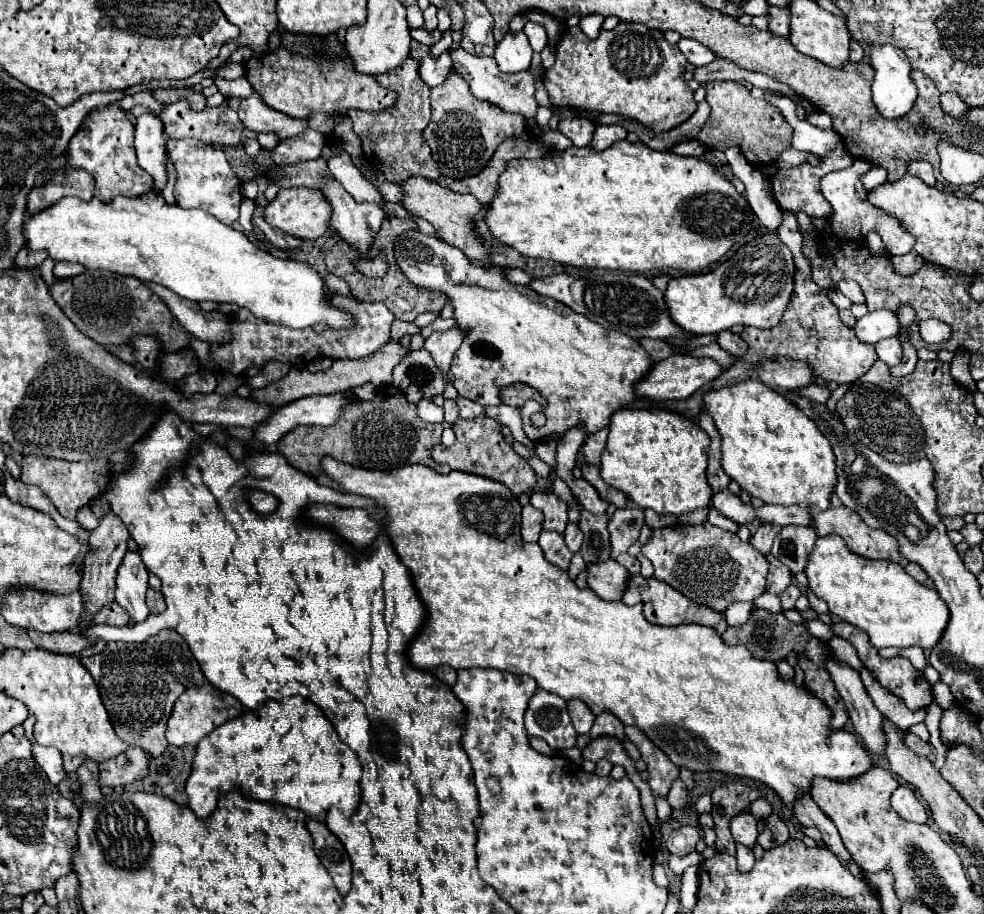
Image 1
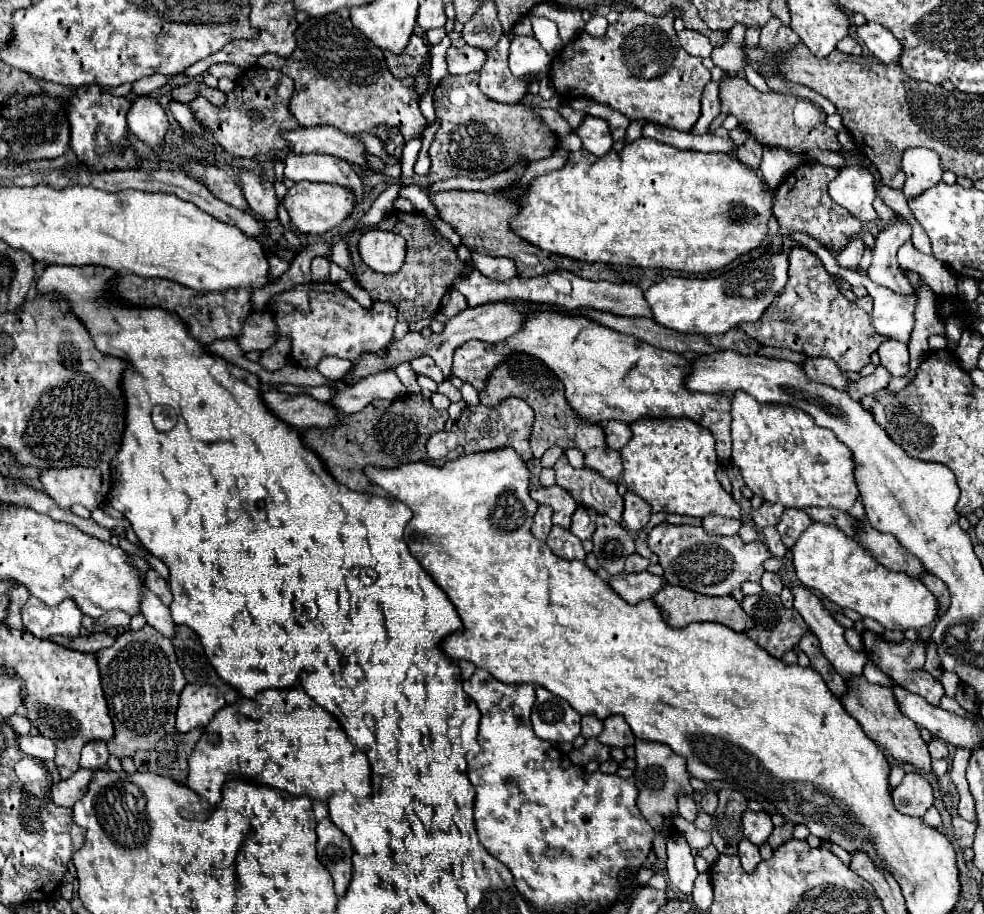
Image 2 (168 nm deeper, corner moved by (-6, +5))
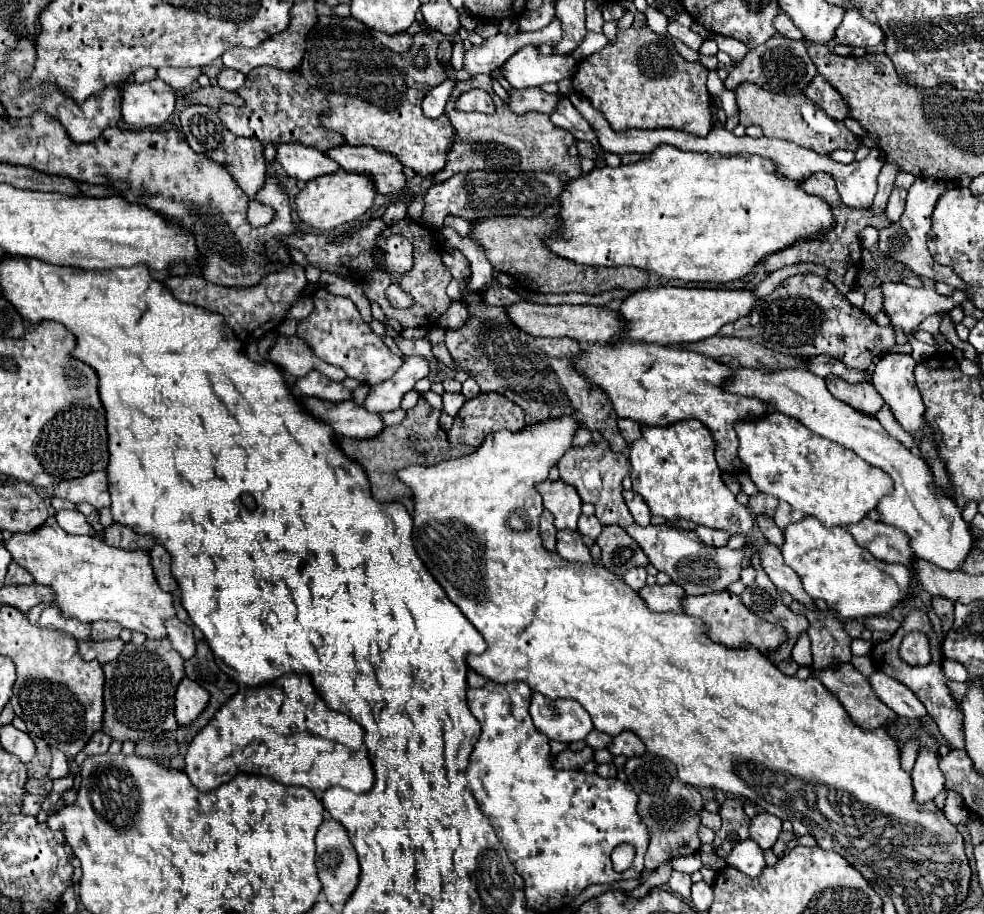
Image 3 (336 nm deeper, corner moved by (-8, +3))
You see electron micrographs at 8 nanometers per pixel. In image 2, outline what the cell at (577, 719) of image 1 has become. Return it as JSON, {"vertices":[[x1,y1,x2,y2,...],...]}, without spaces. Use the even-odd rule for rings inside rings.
{"vertices":[[582,716,582,736,584,738,596,738,602,732,604,724,600,724,600,720,596,720,594,716]]}

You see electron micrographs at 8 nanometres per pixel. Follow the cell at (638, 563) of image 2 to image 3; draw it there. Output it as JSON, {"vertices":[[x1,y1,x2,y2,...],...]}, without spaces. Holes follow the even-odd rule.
{"vertices":[[630,568,624,574,624,580,632,590,640,590,646,584,646,570,644,568]]}

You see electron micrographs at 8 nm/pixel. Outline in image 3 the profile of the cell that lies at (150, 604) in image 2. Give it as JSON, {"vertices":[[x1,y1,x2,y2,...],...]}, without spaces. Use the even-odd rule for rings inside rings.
{"vertices":[[176,616,168,618,166,620,166,634,168,634,168,640,172,642,174,650,178,650,184,660,188,660,194,654,196,640,194,640,192,628,188,624,180,622]]}

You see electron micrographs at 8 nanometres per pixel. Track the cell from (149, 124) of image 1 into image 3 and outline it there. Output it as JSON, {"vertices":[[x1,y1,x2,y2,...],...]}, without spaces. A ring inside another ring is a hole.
{"vertices":[[160,78,144,84,126,82,126,86,122,88,122,120,136,128,158,128,174,112,174,98,174,90]]}

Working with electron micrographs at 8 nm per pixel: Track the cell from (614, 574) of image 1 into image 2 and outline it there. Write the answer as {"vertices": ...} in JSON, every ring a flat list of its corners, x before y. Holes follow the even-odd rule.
{"vertices":[[640,572,640,574,616,574,610,580,610,586,614,592,618,592,626,602,638,604,642,600,650,600,654,594,658,594,664,586,660,576,654,576,650,572]]}

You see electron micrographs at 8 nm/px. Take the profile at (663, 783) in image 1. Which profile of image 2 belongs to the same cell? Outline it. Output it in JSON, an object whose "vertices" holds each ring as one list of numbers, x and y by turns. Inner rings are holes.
{"vertices":[[636,740,636,786,638,786,638,808,642,816,648,820,648,824,654,828,654,832,664,832,670,836,676,836,678,830,674,828,672,820,678,814,676,802,680,796,692,796,692,786,690,786,690,776,684,764,684,758,676,756,672,748,666,744,648,744,644,740]]}

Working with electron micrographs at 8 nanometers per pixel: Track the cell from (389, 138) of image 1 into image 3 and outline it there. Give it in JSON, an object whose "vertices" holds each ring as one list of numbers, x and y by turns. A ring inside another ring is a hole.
{"vertices":[[372,32,386,48,390,48,390,50,396,50,398,54,400,52,408,52,410,48,412,48,412,44,414,44,414,36,410,34,410,32,402,32,402,34,398,34,398,36,386,36,386,34,382,34,382,32]]}

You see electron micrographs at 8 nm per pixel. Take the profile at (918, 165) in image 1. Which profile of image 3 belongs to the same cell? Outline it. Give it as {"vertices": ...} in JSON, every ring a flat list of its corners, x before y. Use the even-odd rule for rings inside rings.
{"vertices":[[916,178,914,184,910,186,908,190,908,198,906,198,906,210,902,214,902,220,888,226,888,228,882,228,880,230,880,240,878,240,878,246,880,250,892,258,894,262,900,262,904,266,908,266,916,276,924,276,924,278,932,278,936,282,944,282,952,288,958,288,958,290,968,290,968,286,958,278,958,274,954,274,954,270,950,270,948,266,942,266,938,262,934,262,932,254,928,252,928,246,926,246,926,234,930,232,930,214,934,210,934,204,936,200,942,196,942,190,946,190,946,186,934,178]]}

